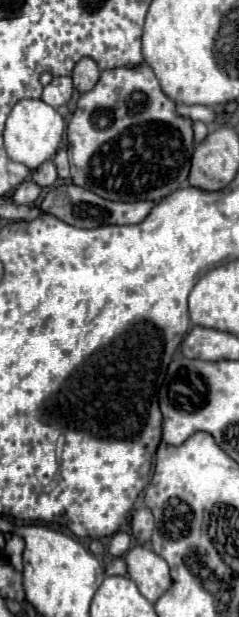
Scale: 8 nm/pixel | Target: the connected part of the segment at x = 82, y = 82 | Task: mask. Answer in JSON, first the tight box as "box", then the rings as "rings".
{"box":[72,57,100,93],"rings":[[[84,57],[84,59],[80,59],[80,63],[76,63],[76,67],[72,71],[72,83],[80,93],[90,91],[98,79],[100,79],[100,69],[96,67],[94,59]]]}

